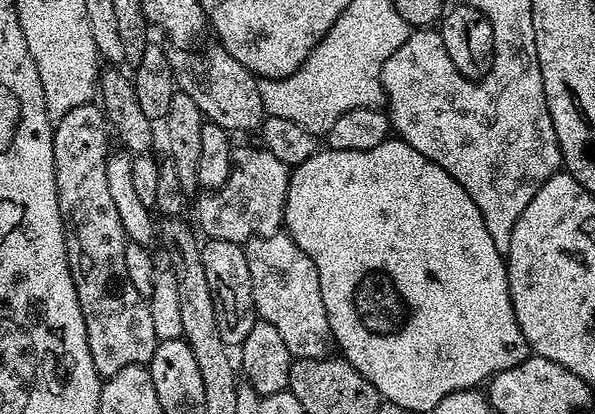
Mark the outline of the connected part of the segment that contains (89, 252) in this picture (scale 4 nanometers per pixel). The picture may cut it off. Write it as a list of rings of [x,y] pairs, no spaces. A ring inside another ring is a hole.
[[[90,103],[88,105],[80,105],[67,111],[67,115],[63,115],[63,119],[55,122],[53,127],[53,154],[55,155],[55,187],[57,188],[57,198],[59,199],[59,211],[61,218],[65,224],[65,242],[67,243],[67,263],[71,267],[71,279],[75,283],[75,291],[79,299],[79,307],[83,311],[83,323],[87,327],[87,343],[91,347],[91,359],[95,363],[95,371],[100,377],[107,378],[115,375],[119,371],[123,371],[123,367],[131,367],[132,365],[148,366],[149,361],[155,355],[155,347],[158,339],[155,329],[152,326],[151,311],[149,310],[149,302],[143,295],[139,295],[139,291],[135,291],[135,287],[131,283],[131,279],[127,279],[127,263],[125,262],[125,247],[127,238],[123,231],[123,223],[119,223],[119,211],[115,208],[115,202],[111,199],[111,190],[107,187],[107,159],[109,158],[111,149],[109,145],[109,137],[111,141],[111,129],[107,124],[105,111],[100,104]]]

